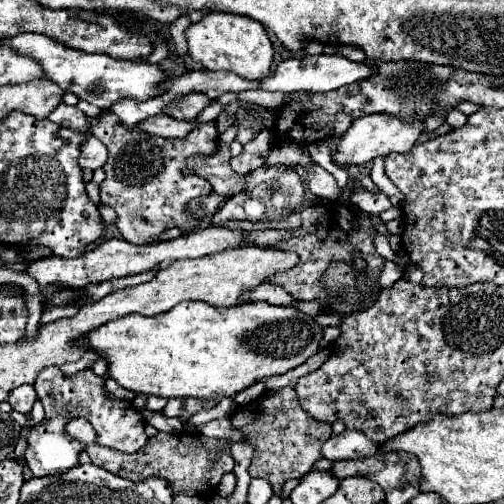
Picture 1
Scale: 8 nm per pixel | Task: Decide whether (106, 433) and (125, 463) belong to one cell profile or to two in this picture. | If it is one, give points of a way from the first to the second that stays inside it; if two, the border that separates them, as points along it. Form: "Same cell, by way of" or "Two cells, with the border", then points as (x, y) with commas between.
Two cells, with the border (68, 424), (73, 418), (88, 420), (94, 428), (97, 444), (124, 453), (133, 453), (140, 450), (143, 446), (147, 445), (149, 438)

